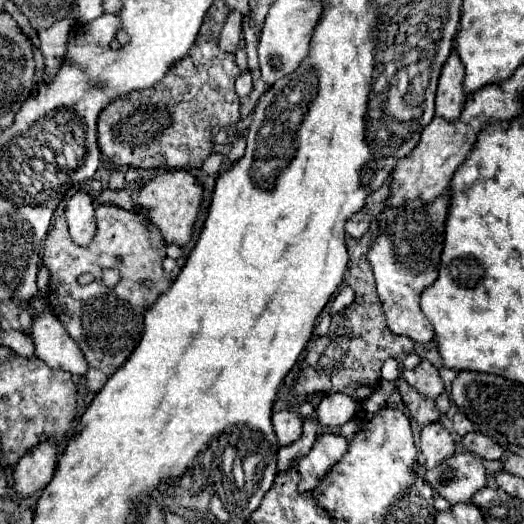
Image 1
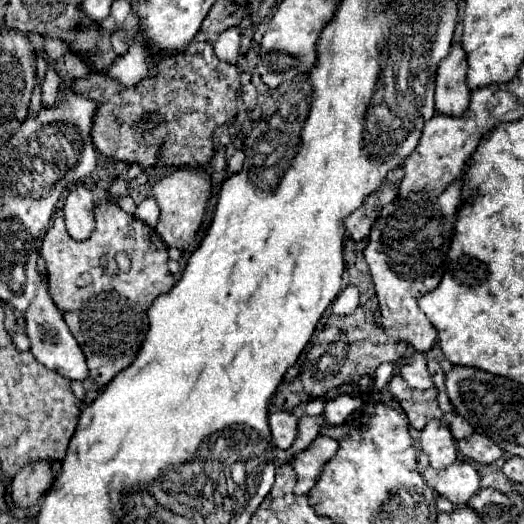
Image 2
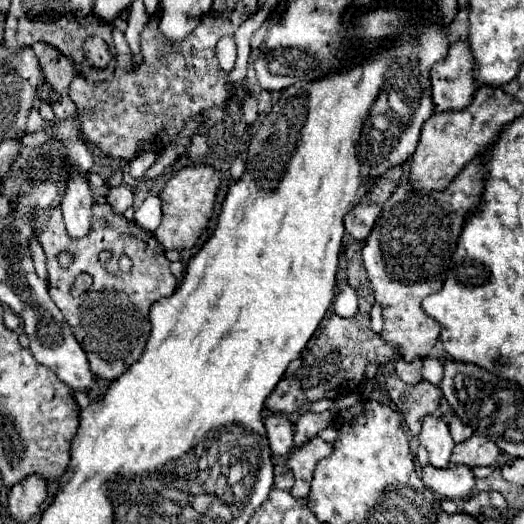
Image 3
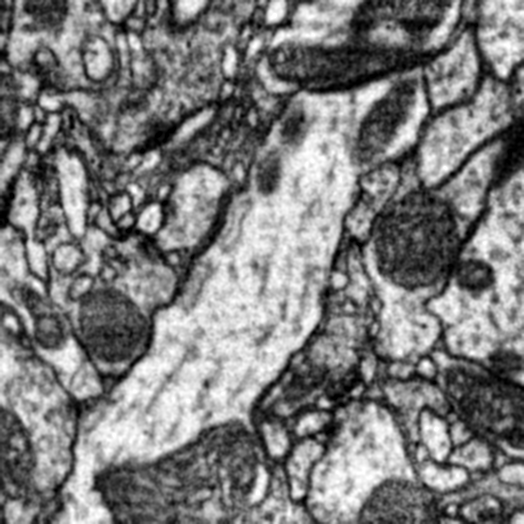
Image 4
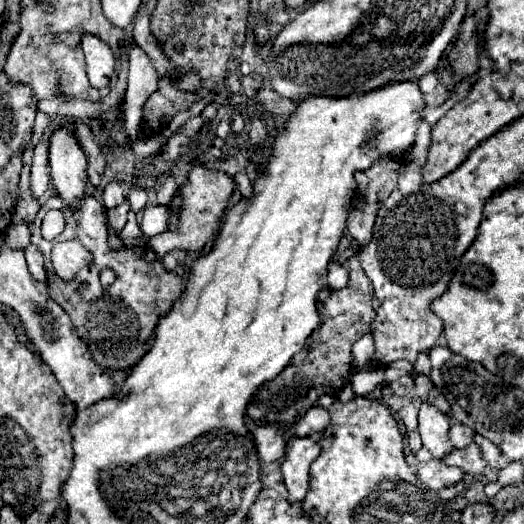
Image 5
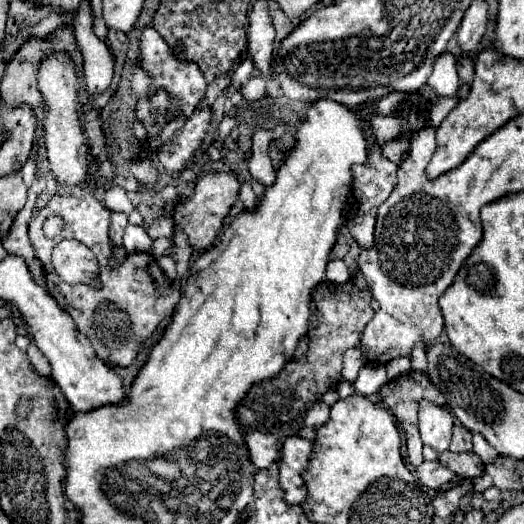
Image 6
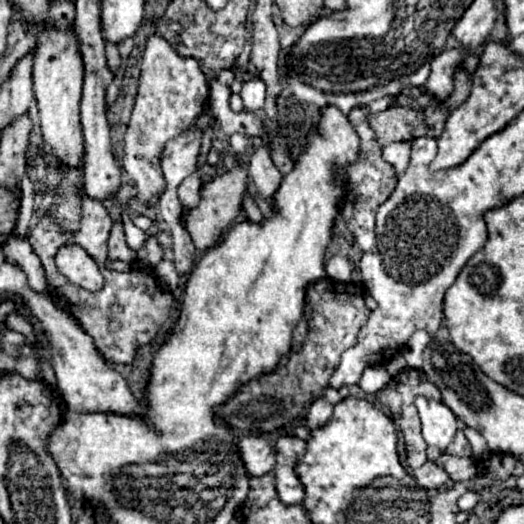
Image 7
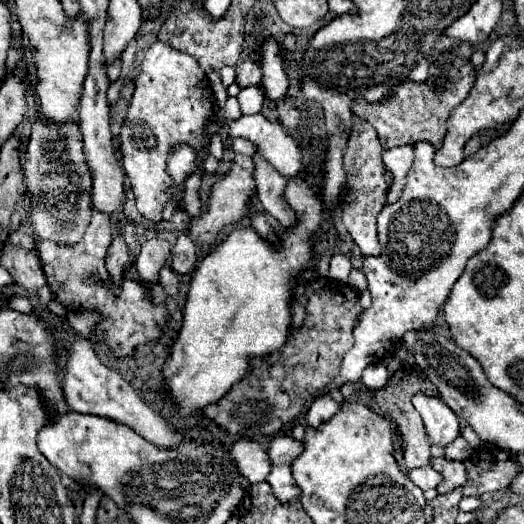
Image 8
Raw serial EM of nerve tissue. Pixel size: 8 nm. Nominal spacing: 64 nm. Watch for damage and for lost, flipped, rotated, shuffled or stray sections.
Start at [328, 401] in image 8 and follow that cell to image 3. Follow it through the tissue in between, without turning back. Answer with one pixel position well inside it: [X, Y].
[307, 428]

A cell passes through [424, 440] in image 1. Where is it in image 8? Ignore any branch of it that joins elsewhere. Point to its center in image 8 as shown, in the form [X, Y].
[442, 424]

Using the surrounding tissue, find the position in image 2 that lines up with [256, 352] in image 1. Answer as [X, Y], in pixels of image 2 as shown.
[256, 352]

